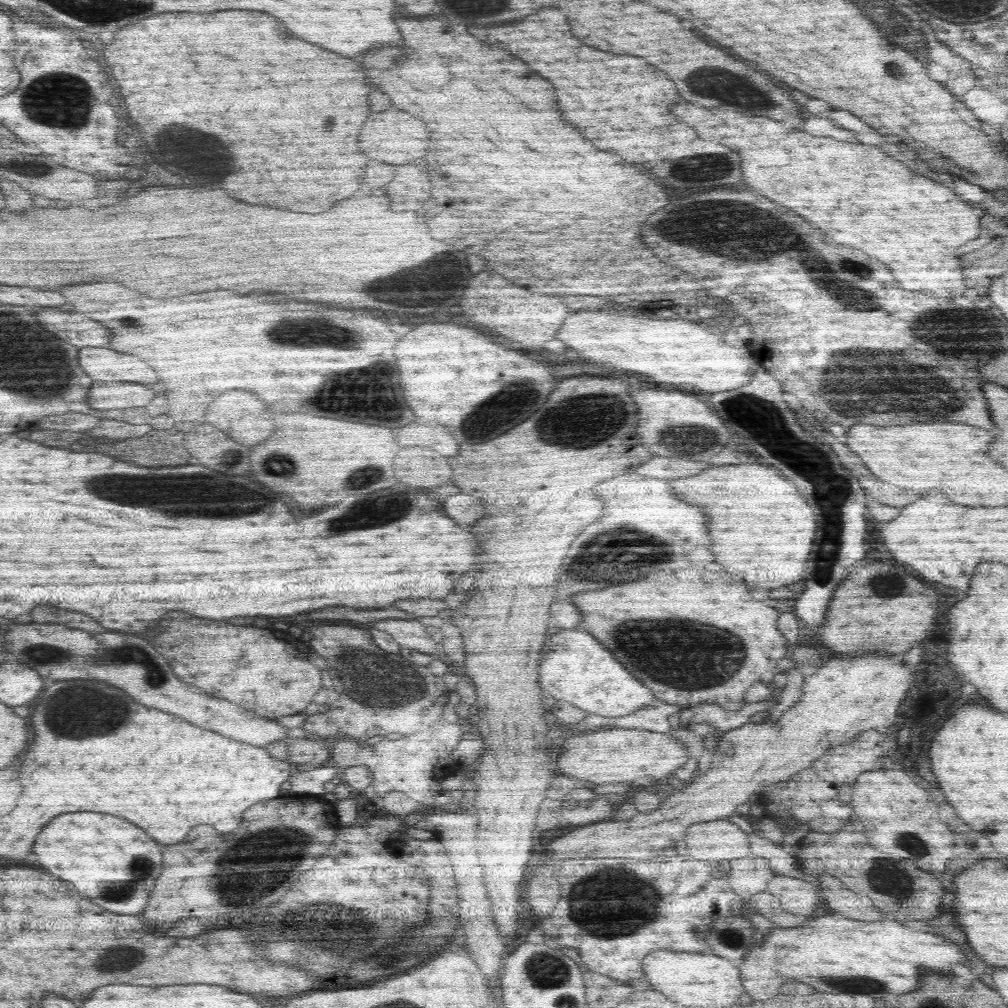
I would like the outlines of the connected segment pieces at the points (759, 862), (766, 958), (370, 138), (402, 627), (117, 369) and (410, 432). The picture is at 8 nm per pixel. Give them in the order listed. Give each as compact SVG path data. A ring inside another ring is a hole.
M748 856L748 858L732 859L728 868L727 876L730 878L728 884L732 886L732 890L740 897L741 905L747 899L758 894L758 892L766 892L766 886L772 878L772 872L768 868L769 862L765 858L758 856Z
M826 914L826 916L820 916L820 918L807 918L806 924L802 924L802 926L792 926L792 928L778 928L774 926L772 932L767 936L759 936L758 941L750 950L748 950L748 954L744 956L744 960L740 962L740 972L742 972L742 984L744 984L744 988L748 990L748 994L752 996L752 998L756 998L756 1000L768 1000L780 992L779 988L782 986L784 982L790 981L799 981L804 984L808 984L813 986L818 993L828 994L838 994L838 992L852 992L859 991L868 994L882 994L884 990L888 992L888 994L908 994L908 992L914 992L916 988L918 988L918 978L922 976L920 972L921 966L930 969L930 971L944 972L944 974L952 974L952 966L954 964L968 964L968 958L964 956L964 952L960 950L960 946L958 944L954 944L954 942L950 942L950 940L946 940L946 938L940 938L940 936L934 936L934 934L926 934L926 932L912 932L912 930L908 930L906 926L902 926L903 923L898 923L898 921L887 919L883 921L874 921L874 922L858 922L856 919L850 918L842 918L840 914Z
M394 108L370 114L368 122L364 122L360 130L360 148L364 150L364 154L372 160L380 160L388 164L408 164L420 158L428 150L428 144L430 144L430 132L424 126L424 122L408 112Z
M390 618L376 621L375 625L378 630L391 634L402 646L416 648L424 654L430 654L436 648L436 642L430 638L430 634L424 630L424 625L417 618L410 620Z
M86 347L79 349L78 363L94 381L140 382L140 360L136 356Z
M428 422L424 426L410 424L410 426L402 428L400 430L400 444L428 446L428 448L440 452L442 456L456 456L460 452L460 444L452 438L452 434L436 422Z

